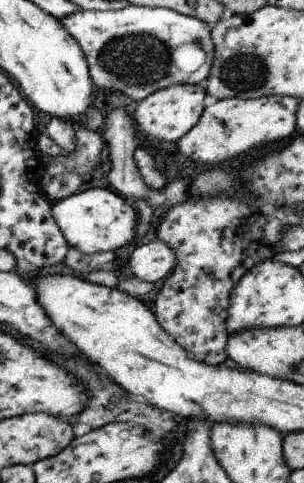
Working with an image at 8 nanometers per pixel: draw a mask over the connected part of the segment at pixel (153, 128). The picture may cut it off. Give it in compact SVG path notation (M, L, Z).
M203 84L199 85L176 85L170 88L158 90L157 93L135 105L133 119L138 128L142 144L178 143L194 126L201 121L202 114L205 113L204 101L207 94Z

